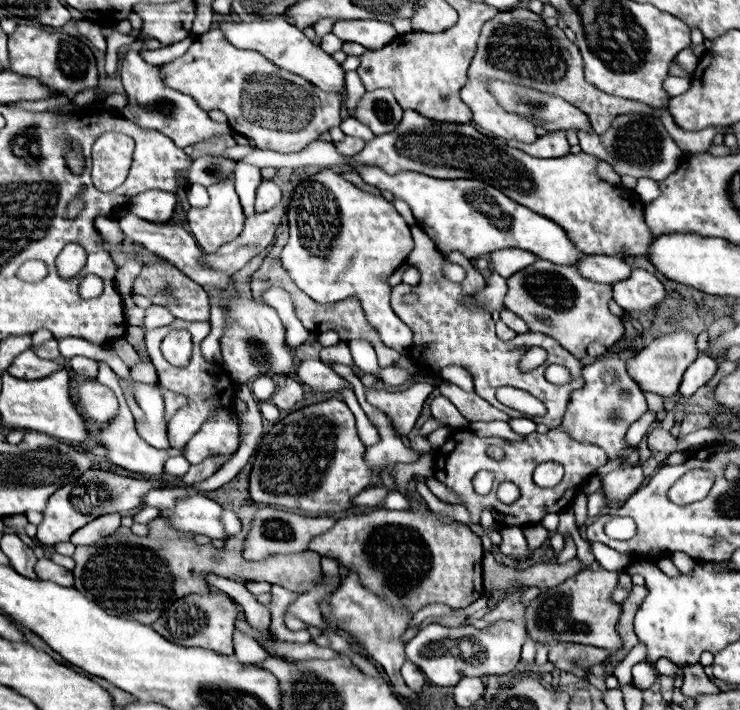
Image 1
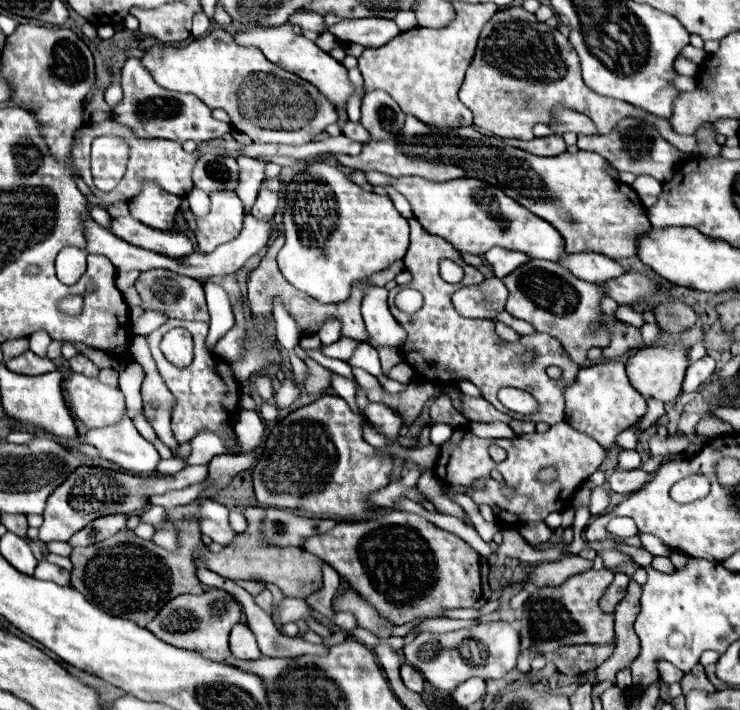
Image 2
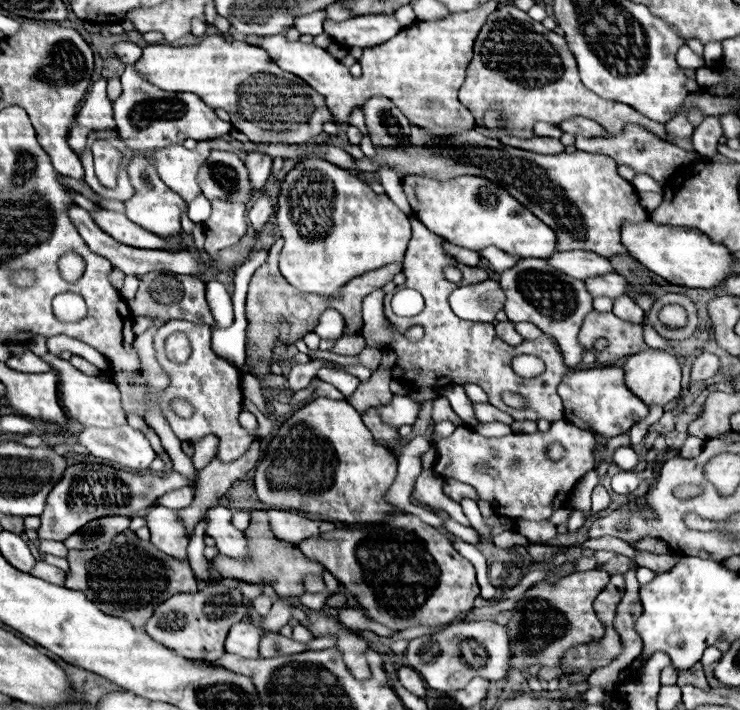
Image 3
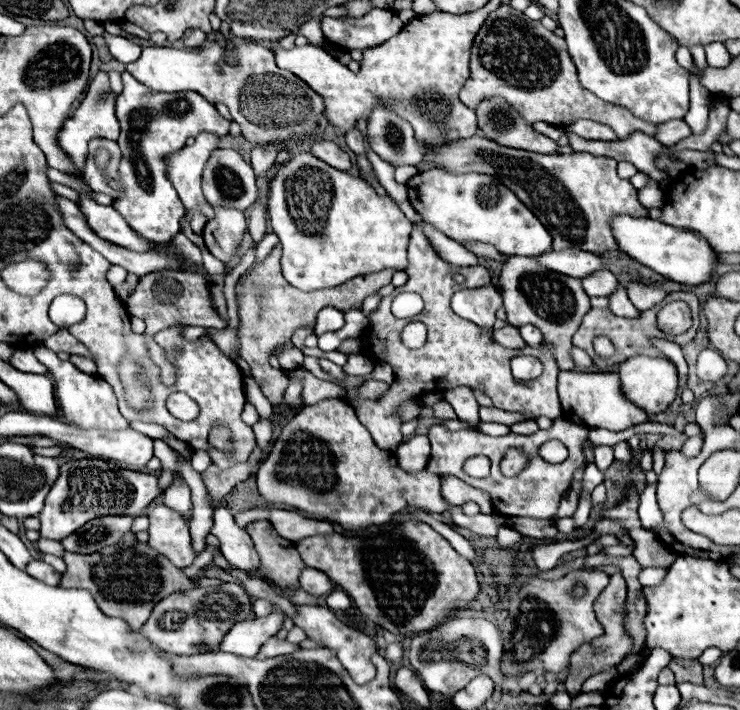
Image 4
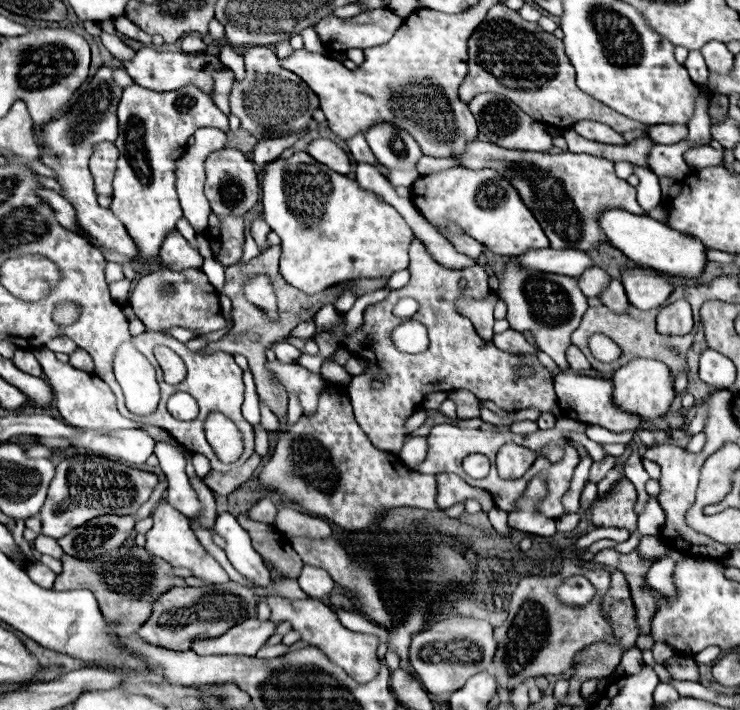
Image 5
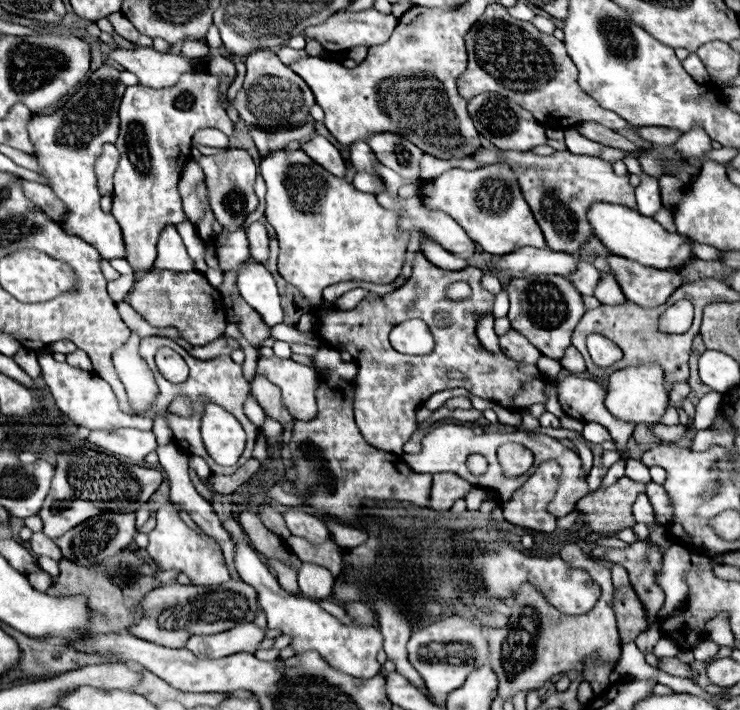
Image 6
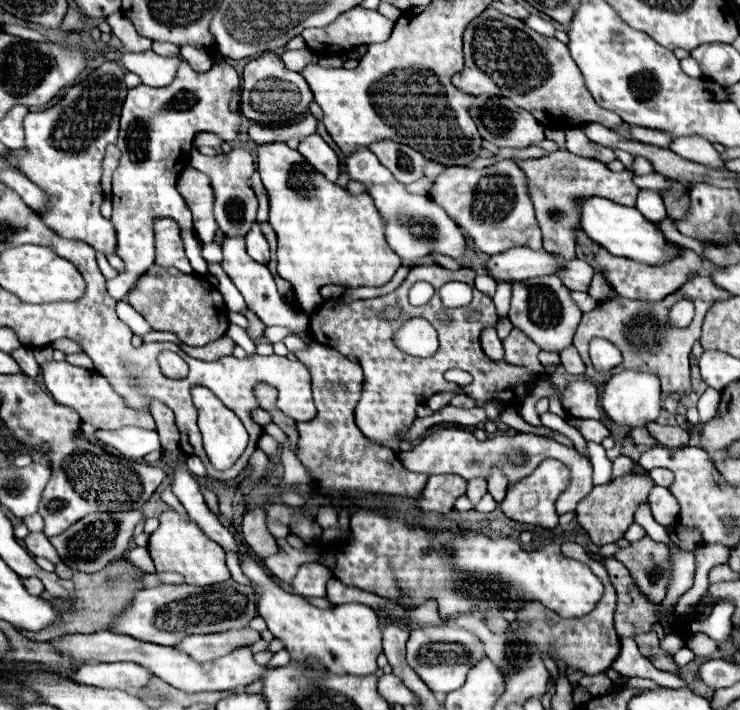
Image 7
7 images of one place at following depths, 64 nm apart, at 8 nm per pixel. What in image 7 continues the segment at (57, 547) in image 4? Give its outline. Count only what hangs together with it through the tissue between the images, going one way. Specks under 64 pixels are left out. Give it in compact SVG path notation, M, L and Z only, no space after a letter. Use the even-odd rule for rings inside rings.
M32 532L32 534L24 540L24 544L26 544L26 550L28 550L32 556L48 558L52 564L60 562L60 556L58 556L56 548L50 544L48 536L44 536L42 532L38 532L38 534L36 534L36 532Z

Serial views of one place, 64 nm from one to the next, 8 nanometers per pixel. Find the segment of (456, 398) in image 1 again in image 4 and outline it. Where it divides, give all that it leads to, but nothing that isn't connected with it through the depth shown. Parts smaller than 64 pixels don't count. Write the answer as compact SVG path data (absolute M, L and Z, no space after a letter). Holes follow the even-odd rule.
M480 406L480 420L482 420L482 422L500 422L500 424L512 426L514 422L522 422L522 420L526 420L526 418L524 418L522 414L512 414L512 412L506 412L506 410Z

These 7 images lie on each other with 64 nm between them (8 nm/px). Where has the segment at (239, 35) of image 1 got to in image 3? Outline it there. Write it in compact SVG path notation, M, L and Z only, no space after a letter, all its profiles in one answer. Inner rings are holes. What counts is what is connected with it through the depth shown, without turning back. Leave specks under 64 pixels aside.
M486 2L484 6L478 6L474 10L454 12L442 22L414 22L396 38L384 42L384 46L364 50L360 58L360 78L352 78L348 68L326 50L314 44L304 44L300 40L288 42L286 34L258 36L250 42L264 48L282 70L304 78L314 90L324 94L324 98L328 100L328 108L332 108L334 122L348 122L352 108L364 106L366 98L370 98L372 94L384 94L392 98L396 106L400 106L410 122L416 122L416 126L424 126L424 130L428 130L430 134L460 134L474 128L476 122L472 112L460 104L458 88L466 78L474 40L496 6L498 2Z

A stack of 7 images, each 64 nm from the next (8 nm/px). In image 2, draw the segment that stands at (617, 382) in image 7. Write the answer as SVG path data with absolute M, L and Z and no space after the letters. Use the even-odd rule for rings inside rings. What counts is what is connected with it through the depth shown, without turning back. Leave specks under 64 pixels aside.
M682 344L648 346L648 348L638 350L626 362L626 372L628 372L632 386L636 386L636 390L640 390L640 394L652 396L662 402L674 402L678 398L678 394L682 392L682 380L684 380L686 368L688 368L688 348Z

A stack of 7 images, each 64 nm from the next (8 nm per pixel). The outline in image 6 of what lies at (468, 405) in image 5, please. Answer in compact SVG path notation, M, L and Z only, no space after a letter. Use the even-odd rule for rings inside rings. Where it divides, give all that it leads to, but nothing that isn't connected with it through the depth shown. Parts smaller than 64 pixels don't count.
M440 408L440 410L432 412L432 416L430 416L428 420L424 420L418 428L426 428L426 426L430 426L432 422L440 420L440 418L456 418L456 420L460 420L460 422L474 422L474 420L482 418L482 412L480 412L480 410L474 410L474 408L470 408L470 410L460 410L460 408L456 408L456 410L446 410L446 408Z

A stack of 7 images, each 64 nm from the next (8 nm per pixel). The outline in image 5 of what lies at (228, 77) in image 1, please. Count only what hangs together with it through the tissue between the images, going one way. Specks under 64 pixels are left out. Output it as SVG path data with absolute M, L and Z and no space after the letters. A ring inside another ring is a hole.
M246 46L242 52L246 78L234 82L228 94L230 110L240 118L242 128L252 136L284 136L288 132L308 130L312 112L320 108L318 96L292 72L280 68L278 56L266 46ZM142 48L136 52L134 60L124 62L126 72L134 78L136 84L156 90L156 92L172 92L182 86L194 84L204 94L212 94L212 72L222 70L218 56L202 52L202 54L186 54L186 52L158 52L152 48Z

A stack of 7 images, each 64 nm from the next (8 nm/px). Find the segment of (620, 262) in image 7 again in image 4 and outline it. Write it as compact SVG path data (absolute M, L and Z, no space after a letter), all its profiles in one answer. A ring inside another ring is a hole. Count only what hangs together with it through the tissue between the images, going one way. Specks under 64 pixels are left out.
M630 282L628 284L628 296L632 300L632 304L638 310L650 310L652 306L656 306L658 302L664 300L666 292L656 286L656 284L640 284L640 282Z

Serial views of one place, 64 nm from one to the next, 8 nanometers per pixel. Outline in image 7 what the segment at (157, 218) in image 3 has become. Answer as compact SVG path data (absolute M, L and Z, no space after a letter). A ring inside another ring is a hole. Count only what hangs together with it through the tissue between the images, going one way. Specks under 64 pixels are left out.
M182 62L174 84L164 88L140 84L128 90L116 142L122 158L112 180L112 222L118 232L118 256L126 264L122 274L106 280L108 294L114 300L124 300L136 280L154 264L152 226L156 218L168 216L176 220L180 228L192 228L192 212L178 194L176 180L180 170L190 164L190 148L198 132L208 130L220 134L226 142L236 138L240 130L240 114L232 114L228 102L238 84L238 72L226 62L208 72L194 72L186 62Z

